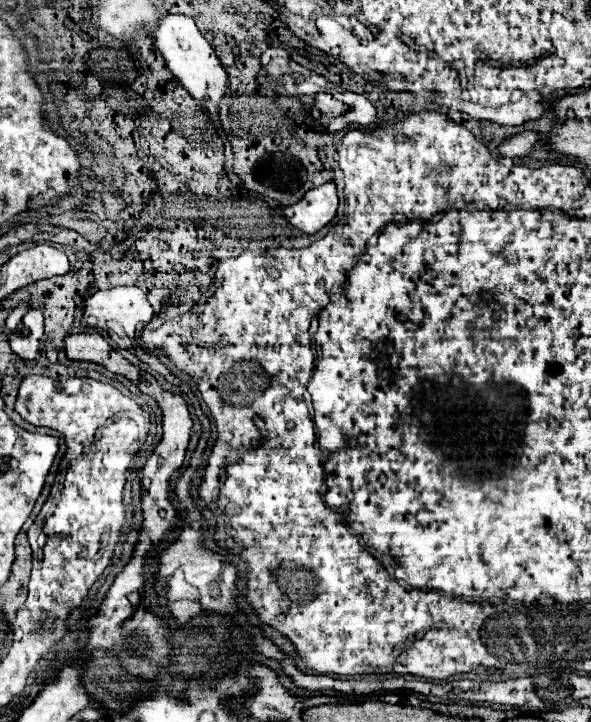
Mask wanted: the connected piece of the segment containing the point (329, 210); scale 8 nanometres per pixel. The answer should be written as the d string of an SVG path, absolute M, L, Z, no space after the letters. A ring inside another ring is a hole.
M326 182L314 190L308 190L304 198L292 206L290 224L304 234L316 234L324 228L338 210L338 196L334 182Z

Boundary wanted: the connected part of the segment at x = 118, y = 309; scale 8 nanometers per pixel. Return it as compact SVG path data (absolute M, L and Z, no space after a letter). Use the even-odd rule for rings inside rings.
M118 286L90 296L86 300L84 316L96 316L102 322L118 322L124 330L124 338L116 336L116 344L130 348L136 340L136 328L152 320L154 308L138 286Z

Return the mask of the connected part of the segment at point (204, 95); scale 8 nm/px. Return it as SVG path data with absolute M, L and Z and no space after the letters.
M162 14L152 32L152 40L154 40L154 48L164 56L166 66L172 72L172 76L178 80L178 84L204 108L216 110L220 98L224 96L228 80L220 60L216 58L212 46L196 28L194 20L184 14Z

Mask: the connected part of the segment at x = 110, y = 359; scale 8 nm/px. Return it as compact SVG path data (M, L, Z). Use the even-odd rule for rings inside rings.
M86 332L86 334L70 334L64 340L66 344L66 356L70 360L86 360L86 362L96 362L110 372L122 374L130 378L135 384L140 380L140 368L132 366L118 350L112 350L112 346L98 334L98 332Z

